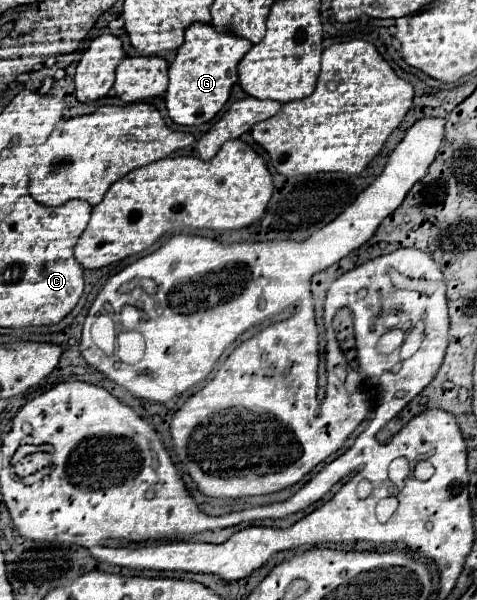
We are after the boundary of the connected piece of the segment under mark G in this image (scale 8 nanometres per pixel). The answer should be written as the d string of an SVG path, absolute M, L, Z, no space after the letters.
M190 25L184 33L184 45L170 65L170 85L164 95L170 119L178 125L208 123L228 101L230 89L238 81L238 63L250 47L248 39L222 35L212 25Z

